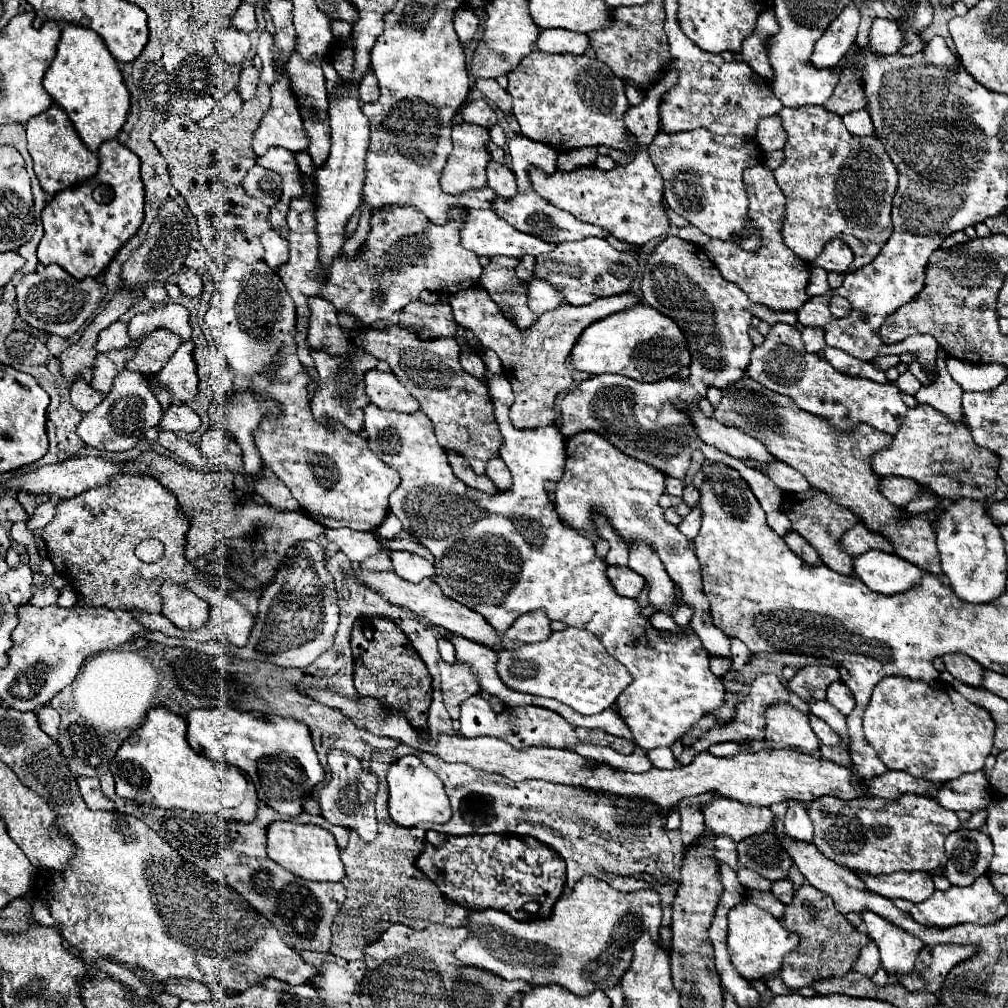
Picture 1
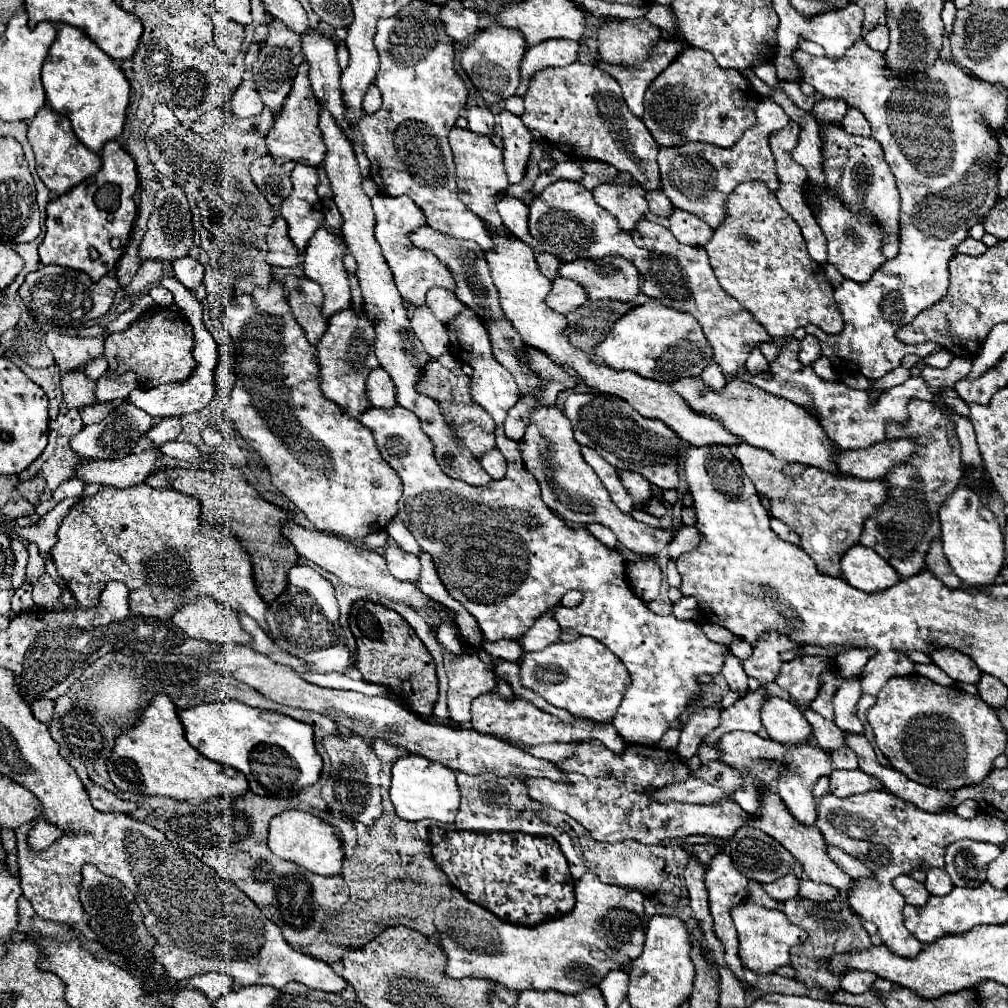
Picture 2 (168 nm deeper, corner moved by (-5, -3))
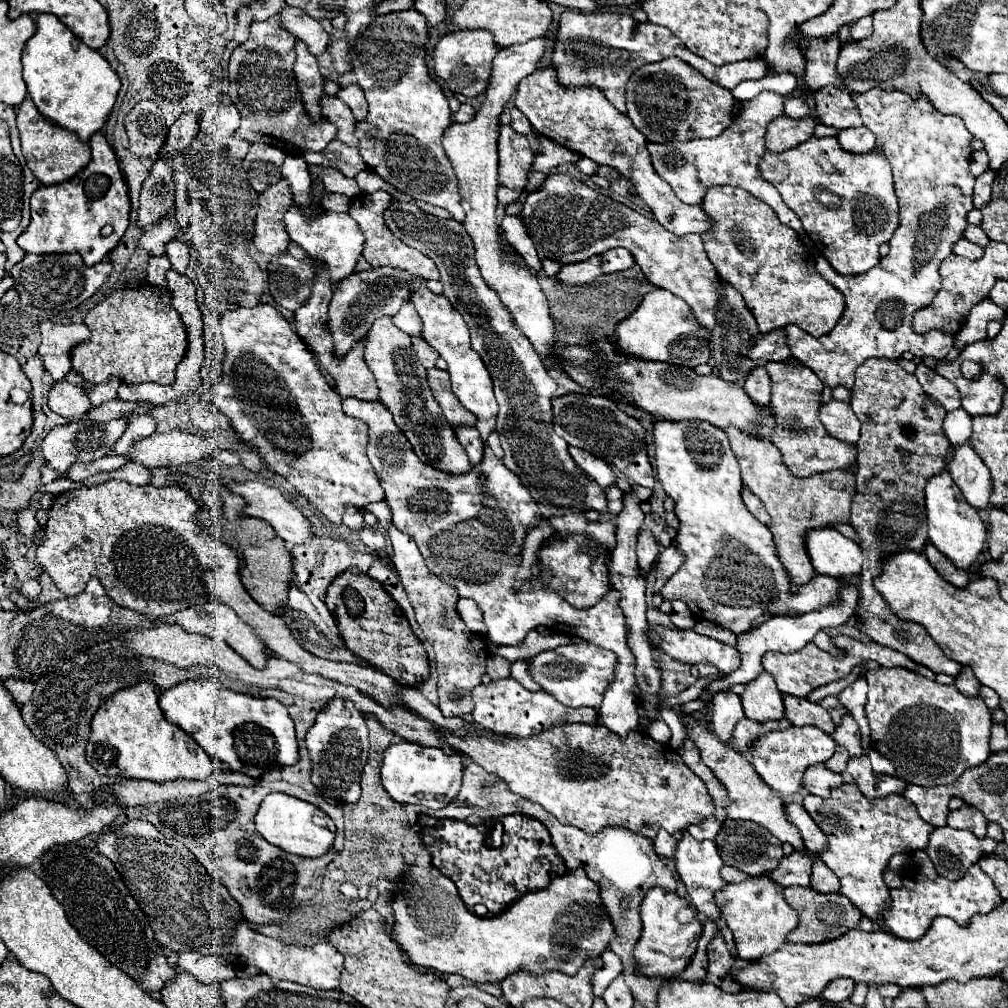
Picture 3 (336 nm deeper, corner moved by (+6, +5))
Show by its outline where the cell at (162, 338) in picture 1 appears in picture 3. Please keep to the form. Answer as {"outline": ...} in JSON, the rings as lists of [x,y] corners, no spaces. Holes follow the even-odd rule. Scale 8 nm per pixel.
{"outline":[[[137,284],[137,286],[123,286],[113,290],[103,302],[99,302],[93,310],[89,310],[83,318],[87,324],[91,338],[71,348],[71,364],[73,370],[83,376],[83,380],[101,384],[107,382],[109,376],[119,378],[125,384],[143,384],[143,382],[157,382],[157,384],[173,384],[175,368],[183,360],[187,350],[187,334],[181,322],[179,312],[171,306],[171,292],[161,286],[153,284]]]}

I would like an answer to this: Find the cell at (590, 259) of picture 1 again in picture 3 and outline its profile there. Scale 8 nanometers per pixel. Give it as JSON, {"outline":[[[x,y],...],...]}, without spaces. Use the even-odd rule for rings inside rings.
{"outline":[[[613,248],[601,254],[603,258],[603,272],[611,274],[611,272],[619,272],[619,270],[627,270],[635,264],[635,258],[631,256],[629,250],[625,248]]]}

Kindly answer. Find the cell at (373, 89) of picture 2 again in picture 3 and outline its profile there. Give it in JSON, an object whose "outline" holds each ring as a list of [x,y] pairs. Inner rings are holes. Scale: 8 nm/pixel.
{"outline":[[[349,84],[349,86],[343,86],[339,92],[337,92],[339,100],[343,100],[357,122],[361,122],[367,114],[367,102],[365,102],[365,96],[363,96],[363,90],[359,88],[359,84]]]}

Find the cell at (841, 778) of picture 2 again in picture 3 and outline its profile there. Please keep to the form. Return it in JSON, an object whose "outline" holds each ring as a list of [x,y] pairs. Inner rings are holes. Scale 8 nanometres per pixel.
{"outline":[[[815,764],[811,768],[807,768],[805,776],[803,776],[803,786],[815,794],[815,796],[821,796],[821,798],[827,798],[831,788],[835,784],[843,784],[843,776],[841,774],[835,774],[831,770],[827,770],[823,764]]]}

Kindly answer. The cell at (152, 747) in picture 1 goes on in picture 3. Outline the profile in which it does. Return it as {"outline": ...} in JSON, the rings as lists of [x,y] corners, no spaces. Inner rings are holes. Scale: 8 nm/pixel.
{"outline":[[[139,682],[135,686],[115,692],[105,700],[91,720],[91,734],[87,740],[87,762],[103,776],[123,776],[135,780],[207,780],[215,772],[213,758],[179,726],[173,726],[161,706],[153,682]]]}

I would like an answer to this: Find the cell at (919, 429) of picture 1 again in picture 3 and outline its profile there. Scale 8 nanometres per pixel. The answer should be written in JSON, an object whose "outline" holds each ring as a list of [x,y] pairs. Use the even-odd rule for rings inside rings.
{"outline":[[[783,360],[765,364],[771,376],[771,410],[775,418],[775,430],[769,440],[777,446],[783,456],[783,464],[797,478],[807,478],[811,474],[829,472],[829,470],[845,470],[853,466],[857,452],[853,444],[843,444],[837,438],[829,436],[825,426],[821,424],[817,410],[821,406],[821,380],[797,360]]]}

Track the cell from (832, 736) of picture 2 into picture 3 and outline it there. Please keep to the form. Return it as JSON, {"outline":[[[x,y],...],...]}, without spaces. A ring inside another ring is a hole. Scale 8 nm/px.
{"outline":[[[785,696],[785,718],[793,726],[817,726],[823,732],[835,732],[831,714],[819,704],[797,696]]]}

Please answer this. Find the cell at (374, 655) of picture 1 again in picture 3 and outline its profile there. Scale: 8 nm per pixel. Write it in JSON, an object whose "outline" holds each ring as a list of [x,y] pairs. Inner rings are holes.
{"outline":[[[349,568],[331,582],[325,602],[327,608],[333,610],[345,646],[359,654],[359,658],[371,662],[399,684],[419,686],[429,676],[429,660],[423,642],[415,636],[403,610],[395,604],[383,584],[357,568]]]}

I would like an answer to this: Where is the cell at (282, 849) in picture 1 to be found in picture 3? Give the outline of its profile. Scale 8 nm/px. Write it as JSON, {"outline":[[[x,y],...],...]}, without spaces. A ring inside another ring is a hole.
{"outline":[[[269,794],[263,802],[261,808],[255,816],[255,826],[257,832],[261,836],[265,836],[267,842],[271,842],[273,846],[287,850],[291,854],[299,854],[299,856],[323,856],[335,840],[335,832],[331,832],[329,828],[333,828],[329,824],[329,818],[325,816],[325,812],[321,812],[317,806],[299,800],[299,798],[291,798],[289,794]]]}

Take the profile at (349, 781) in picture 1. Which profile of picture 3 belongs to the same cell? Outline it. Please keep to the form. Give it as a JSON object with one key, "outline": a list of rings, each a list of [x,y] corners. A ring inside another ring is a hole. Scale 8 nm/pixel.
{"outline":[[[335,696],[319,714],[315,724],[309,728],[305,738],[309,758],[311,758],[311,782],[319,790],[319,794],[333,802],[357,802],[361,788],[361,772],[369,754],[369,734],[365,726],[365,714],[359,712],[351,700]]]}

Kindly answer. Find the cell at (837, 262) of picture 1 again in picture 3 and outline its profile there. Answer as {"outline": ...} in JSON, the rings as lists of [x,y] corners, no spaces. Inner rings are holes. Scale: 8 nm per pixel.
{"outline":[[[831,136],[809,138],[807,142],[785,152],[765,150],[759,160],[759,170],[761,176],[779,190],[783,202],[799,216],[803,230],[811,238],[817,252],[825,256],[839,274],[863,274],[879,262],[879,246],[889,242],[899,226],[899,204],[893,194],[891,166],[881,148],[875,146],[869,152],[851,154]]]}

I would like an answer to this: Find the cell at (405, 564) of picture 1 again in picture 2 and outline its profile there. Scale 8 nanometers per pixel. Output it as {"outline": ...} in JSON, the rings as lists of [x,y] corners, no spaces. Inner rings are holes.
{"outline":[[[388,546],[384,548],[384,556],[388,562],[388,570],[394,578],[406,580],[406,582],[416,582],[420,576],[420,560],[414,554],[404,552],[398,546]]]}

